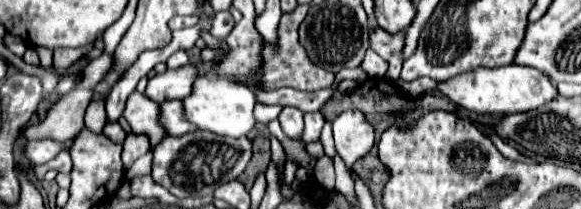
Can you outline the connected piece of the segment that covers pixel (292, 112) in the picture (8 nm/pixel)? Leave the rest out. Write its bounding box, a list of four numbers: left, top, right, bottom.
[279,106,303,138]

